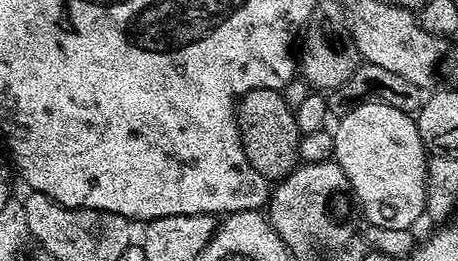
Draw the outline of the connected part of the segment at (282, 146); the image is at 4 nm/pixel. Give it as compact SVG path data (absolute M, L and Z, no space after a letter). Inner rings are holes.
M254 89L239 99L237 116L239 134L249 163L268 182L278 183L300 164L300 132L292 102L283 98L278 89Z

